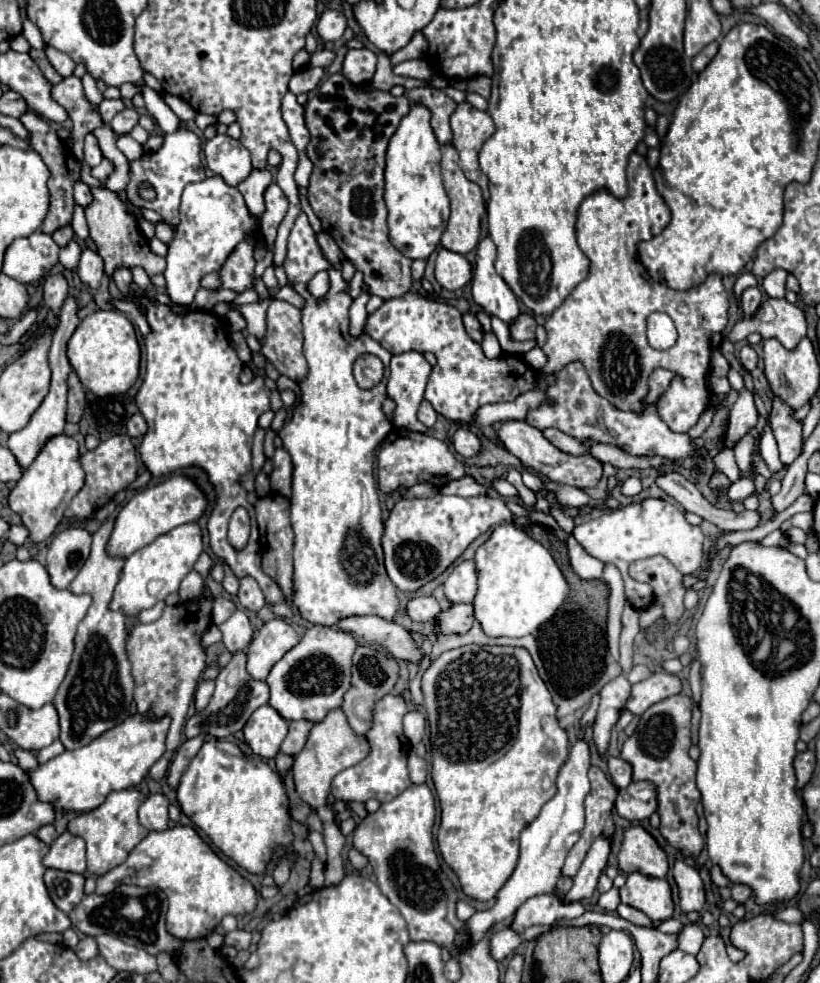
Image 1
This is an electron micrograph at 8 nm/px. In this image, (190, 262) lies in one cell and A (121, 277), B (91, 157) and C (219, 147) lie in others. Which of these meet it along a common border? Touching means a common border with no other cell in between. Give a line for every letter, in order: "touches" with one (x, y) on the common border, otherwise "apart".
A: apart
B: apart
C: touches (224, 181)

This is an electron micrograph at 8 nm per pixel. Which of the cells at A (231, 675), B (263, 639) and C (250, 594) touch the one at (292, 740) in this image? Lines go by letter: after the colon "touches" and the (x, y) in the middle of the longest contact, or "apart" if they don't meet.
A: apart
B: apart
C: apart

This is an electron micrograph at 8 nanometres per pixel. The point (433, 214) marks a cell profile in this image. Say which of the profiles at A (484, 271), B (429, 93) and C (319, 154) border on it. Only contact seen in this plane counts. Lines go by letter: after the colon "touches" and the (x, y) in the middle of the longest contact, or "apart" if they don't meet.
A: apart
B: touches (429, 120)
C: touches (384, 185)

